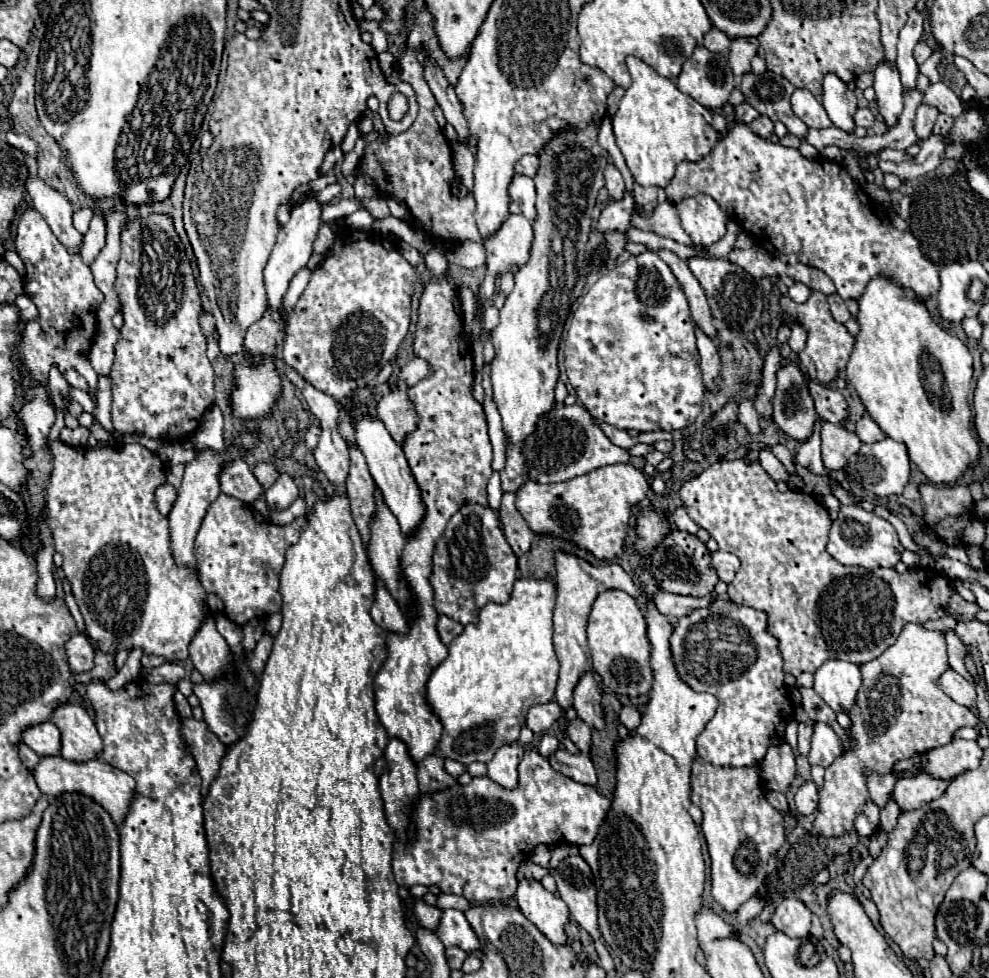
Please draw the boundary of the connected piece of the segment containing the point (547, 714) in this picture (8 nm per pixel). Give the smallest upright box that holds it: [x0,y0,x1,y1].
[527,700,561,734]

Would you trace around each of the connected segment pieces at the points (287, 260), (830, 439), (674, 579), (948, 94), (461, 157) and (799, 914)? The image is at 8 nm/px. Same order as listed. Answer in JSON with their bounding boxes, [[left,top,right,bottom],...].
[[265,198,323,310],[821,422,861,470],[651,530,719,596],[922,82,963,118],[451,142,475,190],[771,898,811,938]]

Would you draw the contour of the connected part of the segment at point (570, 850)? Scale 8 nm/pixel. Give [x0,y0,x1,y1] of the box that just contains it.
[548,843,579,869]

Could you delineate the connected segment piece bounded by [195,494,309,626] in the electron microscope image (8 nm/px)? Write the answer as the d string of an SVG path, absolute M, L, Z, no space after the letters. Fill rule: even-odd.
M219 494L219 498L209 506L195 538L197 570L203 588L223 600L223 612L231 622L243 626L253 618L265 618L281 610L277 582L285 564L285 550L297 544L307 524L309 514L295 518L287 526L257 520L249 504L227 494Z

